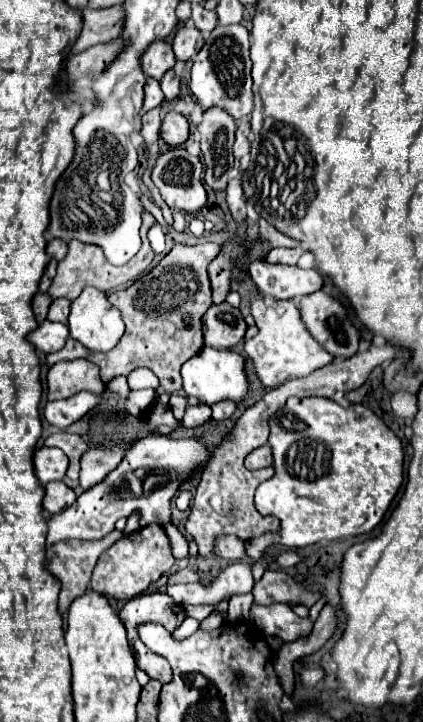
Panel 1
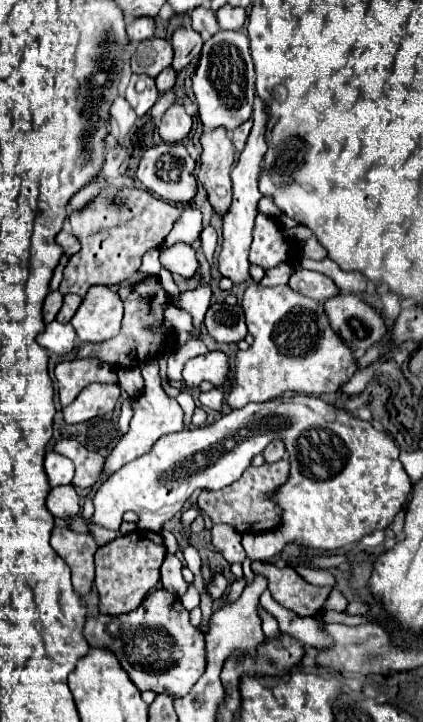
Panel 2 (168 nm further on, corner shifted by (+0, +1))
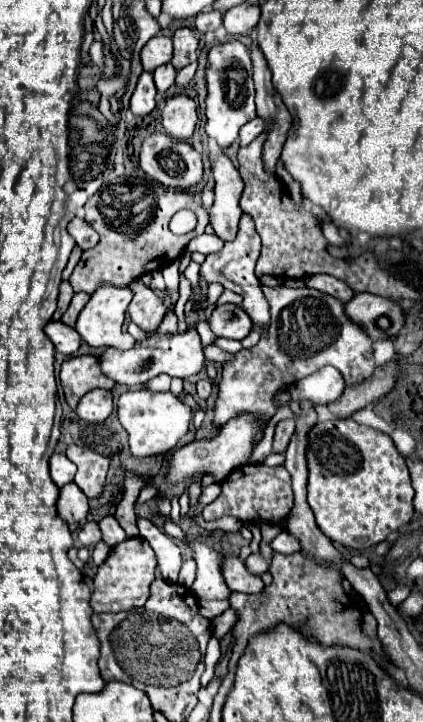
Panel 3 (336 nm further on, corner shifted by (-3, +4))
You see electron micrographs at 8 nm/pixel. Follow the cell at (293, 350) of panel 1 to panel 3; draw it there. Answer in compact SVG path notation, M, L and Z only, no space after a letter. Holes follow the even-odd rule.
M261 286L269 306L271 306L271 320L267 328L257 328L255 330L261 334L261 340L257 346L253 348L243 348L237 354L233 354L233 358L229 362L223 362L223 374L221 374L221 382L219 382L219 398L215 404L215 418L213 424L219 428L221 424L225 424L227 420L231 420L237 412L255 412L261 414L265 420L269 420L275 410L279 408L275 396L283 390L287 390L289 386L293 386L297 380L317 372L319 368L331 364L335 366L345 382L349 386L359 386L365 380L371 378L373 370L375 370L375 360L373 360L373 350L371 350L371 338L365 336L365 332L355 326L343 312L343 302L335 300L333 296L327 296L319 290L311 290L311 288L291 288L291 286Z

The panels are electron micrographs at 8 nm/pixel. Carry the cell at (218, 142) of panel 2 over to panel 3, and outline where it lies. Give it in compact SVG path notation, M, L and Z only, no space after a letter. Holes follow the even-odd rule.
M219 152L215 158L209 158L209 162L215 176L215 202L209 210L209 222L221 240L233 240L241 218L239 198L243 180L227 154Z

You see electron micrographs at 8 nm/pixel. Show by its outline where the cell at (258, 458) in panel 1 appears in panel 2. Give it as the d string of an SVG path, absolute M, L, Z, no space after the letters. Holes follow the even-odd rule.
M272 441L266 449L264 449L264 459L268 461L268 463L274 463L274 461L280 461L282 457L284 457L284 453L286 453L286 447L284 447L284 441Z

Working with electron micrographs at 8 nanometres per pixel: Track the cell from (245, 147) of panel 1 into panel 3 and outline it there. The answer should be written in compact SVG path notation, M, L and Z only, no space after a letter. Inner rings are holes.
M253 118L247 126L243 126L241 130L239 130L239 144L241 146L247 146L247 144L251 144L261 132L263 132L263 128L265 128L265 124L263 124L263 120L259 120L259 118Z

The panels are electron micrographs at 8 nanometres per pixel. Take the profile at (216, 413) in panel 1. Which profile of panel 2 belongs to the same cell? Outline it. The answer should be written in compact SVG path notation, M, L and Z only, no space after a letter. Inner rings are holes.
M210 389L206 393L200 393L200 403L204 407L210 407L214 411L220 411L222 409L222 403L224 403L224 393L220 389Z

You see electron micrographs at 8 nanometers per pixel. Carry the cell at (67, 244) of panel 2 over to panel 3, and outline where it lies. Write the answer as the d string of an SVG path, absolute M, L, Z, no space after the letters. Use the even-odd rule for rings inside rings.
M75 216L71 222L69 222L69 234L75 238L75 242L77 242L77 246L81 248L81 250L89 250L89 248L93 248L95 244L97 244L97 240L99 240L99 234L95 234L95 230L83 220L83 218L79 218L79 216Z

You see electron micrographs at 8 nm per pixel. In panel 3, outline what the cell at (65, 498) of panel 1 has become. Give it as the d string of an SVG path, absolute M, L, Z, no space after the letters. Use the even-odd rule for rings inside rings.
M69 482L67 486L61 488L59 500L57 500L57 512L65 522L73 524L73 522L85 520L87 510L89 510L87 496L77 488L75 482Z

